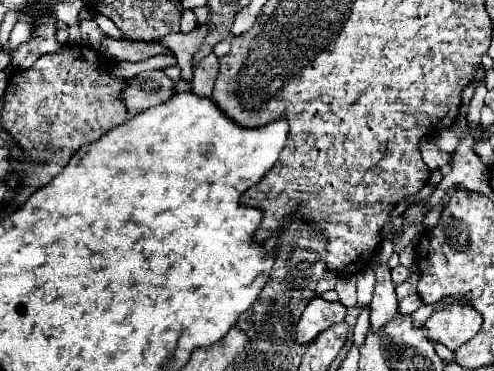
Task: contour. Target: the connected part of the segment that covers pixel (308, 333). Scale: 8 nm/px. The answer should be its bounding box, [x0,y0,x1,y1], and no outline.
[297,297,347,345]

